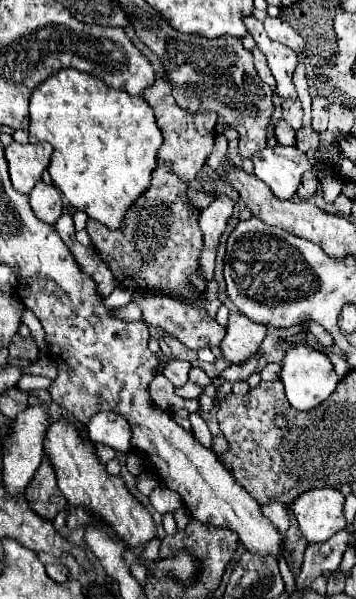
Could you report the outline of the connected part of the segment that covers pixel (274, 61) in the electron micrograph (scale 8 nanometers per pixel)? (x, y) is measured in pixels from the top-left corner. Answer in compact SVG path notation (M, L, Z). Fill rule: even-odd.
M248 16L244 20L250 36L256 40L256 46L264 52L268 66L272 70L272 76L276 78L276 92L282 100L296 100L296 86L292 82L294 70L298 66L296 62L296 54L292 50L288 50L284 44L274 42L266 36L262 22L258 22L254 16Z

